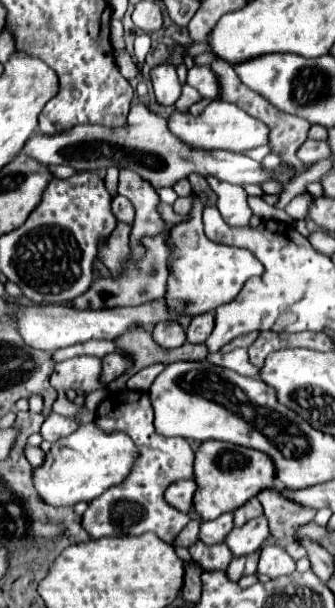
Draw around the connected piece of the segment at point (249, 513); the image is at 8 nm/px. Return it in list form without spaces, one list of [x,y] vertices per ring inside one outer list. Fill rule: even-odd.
[[[252,497],[250,501],[246,501],[246,505],[242,505],[242,507],[238,507],[234,511],[234,525],[240,527],[246,521],[250,521],[254,517],[260,517],[260,515],[262,515],[262,505],[260,505],[260,501],[256,497]]]

